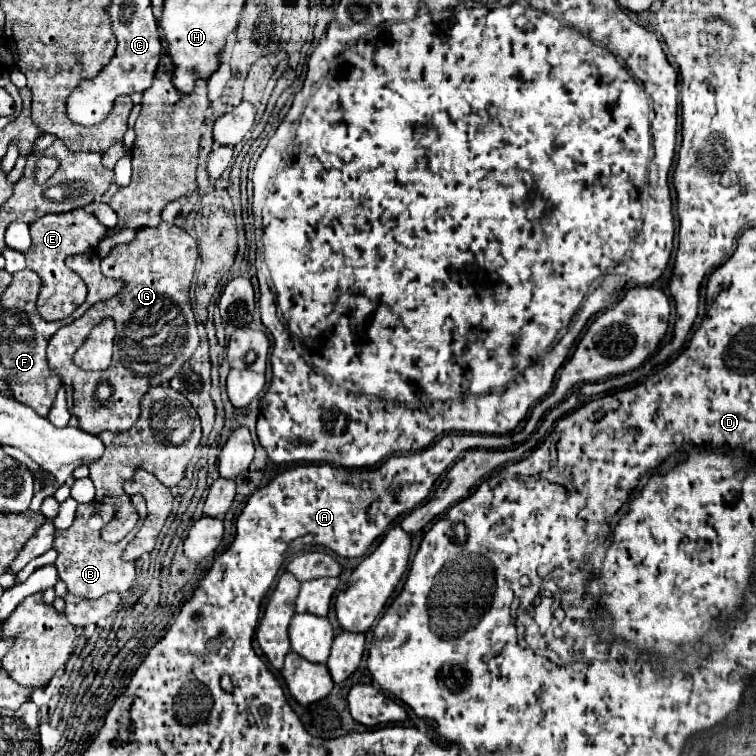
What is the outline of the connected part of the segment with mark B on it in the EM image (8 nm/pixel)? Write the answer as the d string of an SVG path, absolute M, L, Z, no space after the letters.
M96 502L78 504L74 524L68 530L58 530L56 538L54 538L54 548L58 550L58 558L56 558L58 576L66 582L68 590L74 596L81 598L98 598L98 596L104 596L106 592L122 594L136 578L134 564L124 562L120 558L122 550L136 536L136 532L130 532L124 540L120 540L116 544L106 544L100 536L100 528L104 528L114 518L116 508L108 506L108 504L100 504L100 514L94 514L92 512L94 504Z

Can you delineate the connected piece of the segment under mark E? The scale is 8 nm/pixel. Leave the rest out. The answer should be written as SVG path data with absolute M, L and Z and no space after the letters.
M72 210L66 214L46 214L44 218L38 218L30 224L30 236L32 246L28 248L26 264L30 270L34 270L42 278L42 290L38 294L38 314L44 320L62 320L70 316L78 302L84 302L86 298L86 286L76 272L72 272L64 260L70 254L84 254L96 250L100 240L106 236L106 226L102 226L92 214L86 210Z

